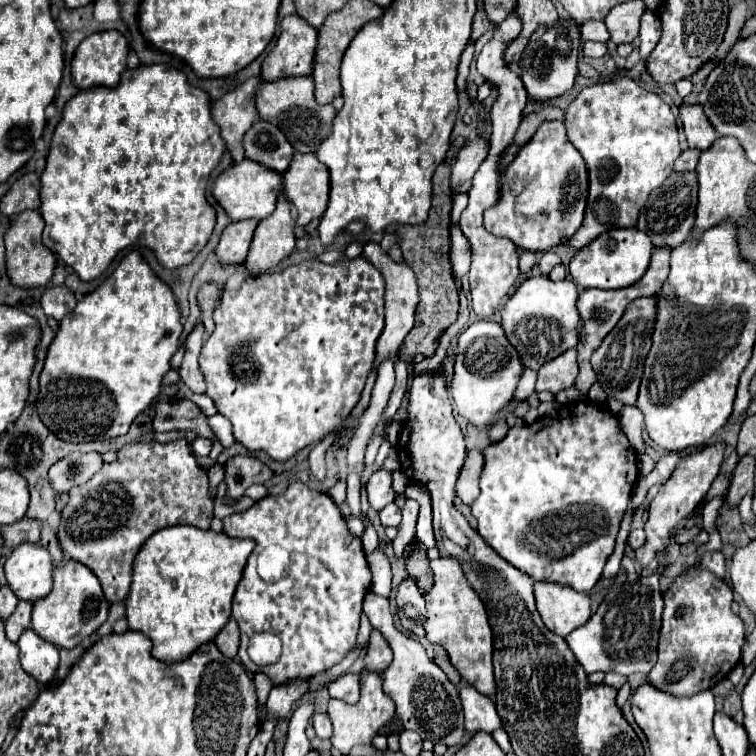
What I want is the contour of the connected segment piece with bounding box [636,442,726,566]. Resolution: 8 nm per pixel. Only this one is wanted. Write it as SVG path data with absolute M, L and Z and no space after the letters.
M714 442L714 444L704 446L704 448L698 450L696 454L690 454L690 456L682 458L682 460L676 464L676 468L674 468L670 480L668 480L666 484L662 484L660 492L656 494L654 502L650 504L650 516L648 516L648 520L646 520L646 524L644 524L644 532L646 532L648 540L646 540L646 544L644 544L642 548L636 550L636 560L638 560L642 566L650 564L650 562L670 544L672 530L674 530L680 522L684 522L684 520L698 508L698 504L702 502L702 498L704 498L706 492L710 490L714 478L718 476L720 462L722 462L722 456L724 456L724 448L726 448L724 442Z

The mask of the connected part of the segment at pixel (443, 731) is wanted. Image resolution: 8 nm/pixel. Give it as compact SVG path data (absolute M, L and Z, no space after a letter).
M366 594L364 598L364 614L368 616L372 628L380 630L386 640L390 642L390 648L394 652L394 660L388 666L384 676L384 692L394 700L396 712L404 724L406 730L418 732L424 740L430 742L442 742L446 746L454 746L462 740L464 734L464 716L462 716L462 704L458 696L458 688L446 678L446 674L428 658L426 650L420 642L404 636L394 628L390 604L388 598L378 594Z

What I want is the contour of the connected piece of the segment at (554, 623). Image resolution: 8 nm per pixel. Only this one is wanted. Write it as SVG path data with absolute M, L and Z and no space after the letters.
M534 582L536 608L548 630L558 636L568 636L572 630L586 624L590 618L590 596L574 592L574 588L554 582Z

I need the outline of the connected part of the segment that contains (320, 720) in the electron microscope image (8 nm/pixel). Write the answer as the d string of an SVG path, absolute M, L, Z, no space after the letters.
M314 712L312 714L312 726L314 726L318 738L330 738L330 734L332 734L332 722L330 722L328 714Z

